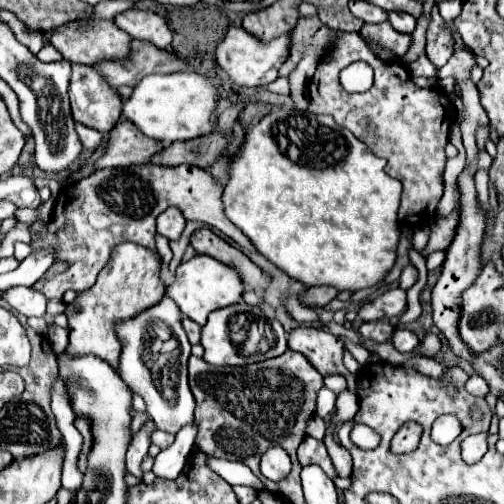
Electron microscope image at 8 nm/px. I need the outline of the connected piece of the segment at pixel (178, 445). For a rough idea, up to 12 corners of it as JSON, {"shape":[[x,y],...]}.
{"shape":[[196,425],[176,433],[172,447],[158,453],[158,479],[180,475],[194,447]]}

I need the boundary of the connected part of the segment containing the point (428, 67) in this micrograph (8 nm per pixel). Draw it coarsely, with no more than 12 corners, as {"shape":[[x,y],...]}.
{"shape":[[424,53],[408,65],[412,77],[434,77],[436,67]]}

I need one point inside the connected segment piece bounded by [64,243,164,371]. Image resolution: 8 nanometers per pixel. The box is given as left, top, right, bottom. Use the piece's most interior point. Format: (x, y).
(130, 283)

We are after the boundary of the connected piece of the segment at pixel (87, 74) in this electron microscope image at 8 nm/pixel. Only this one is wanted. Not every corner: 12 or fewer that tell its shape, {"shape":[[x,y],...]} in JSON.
{"shape":[[72,63],[72,117],[100,133],[122,99],[88,65]]}

